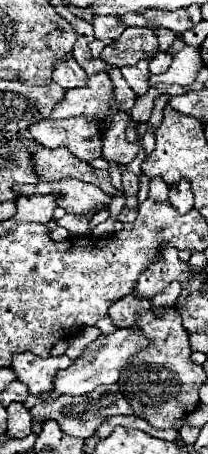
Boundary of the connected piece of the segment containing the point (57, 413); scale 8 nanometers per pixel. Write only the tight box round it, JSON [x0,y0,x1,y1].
[32,384,132,438]

